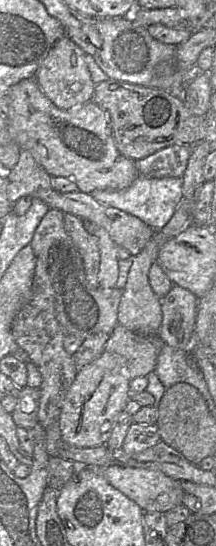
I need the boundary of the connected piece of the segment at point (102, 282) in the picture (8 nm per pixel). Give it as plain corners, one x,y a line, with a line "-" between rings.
84,220
86,230
94,234
98,240
100,251
100,264
98,272
98,283
101,288
113,288
118,279
118,257
116,254
116,244
111,240
108,233
95,226
90,221

